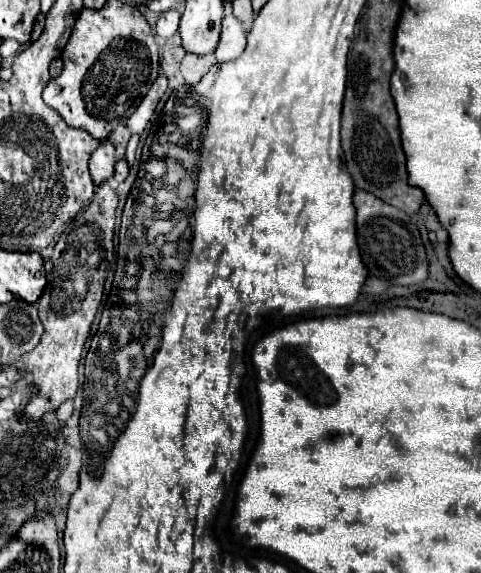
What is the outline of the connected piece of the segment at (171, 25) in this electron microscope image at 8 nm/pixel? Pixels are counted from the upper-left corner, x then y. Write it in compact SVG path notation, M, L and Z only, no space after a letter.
M169 10L169 12L163 12L157 20L157 26L155 26L155 34L159 38L169 38L173 34L177 34L177 28L179 28L179 18L181 14L177 10Z

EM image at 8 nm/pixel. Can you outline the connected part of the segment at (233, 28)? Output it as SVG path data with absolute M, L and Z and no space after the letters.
M225 16L221 28L221 40L215 50L217 62L229 62L239 58L245 50L245 44L247 44L247 32L243 28L243 22L235 16Z

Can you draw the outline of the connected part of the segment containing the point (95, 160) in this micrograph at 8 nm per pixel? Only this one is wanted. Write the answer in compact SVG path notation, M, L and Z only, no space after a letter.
M103 142L89 160L89 170L93 176L95 186L109 180L115 172L115 148L111 142Z

